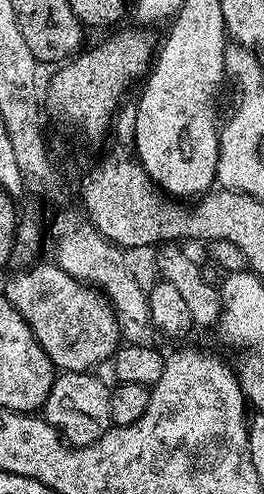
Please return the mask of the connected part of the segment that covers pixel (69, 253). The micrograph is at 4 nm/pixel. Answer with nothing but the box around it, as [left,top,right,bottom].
[51,208,153,345]

